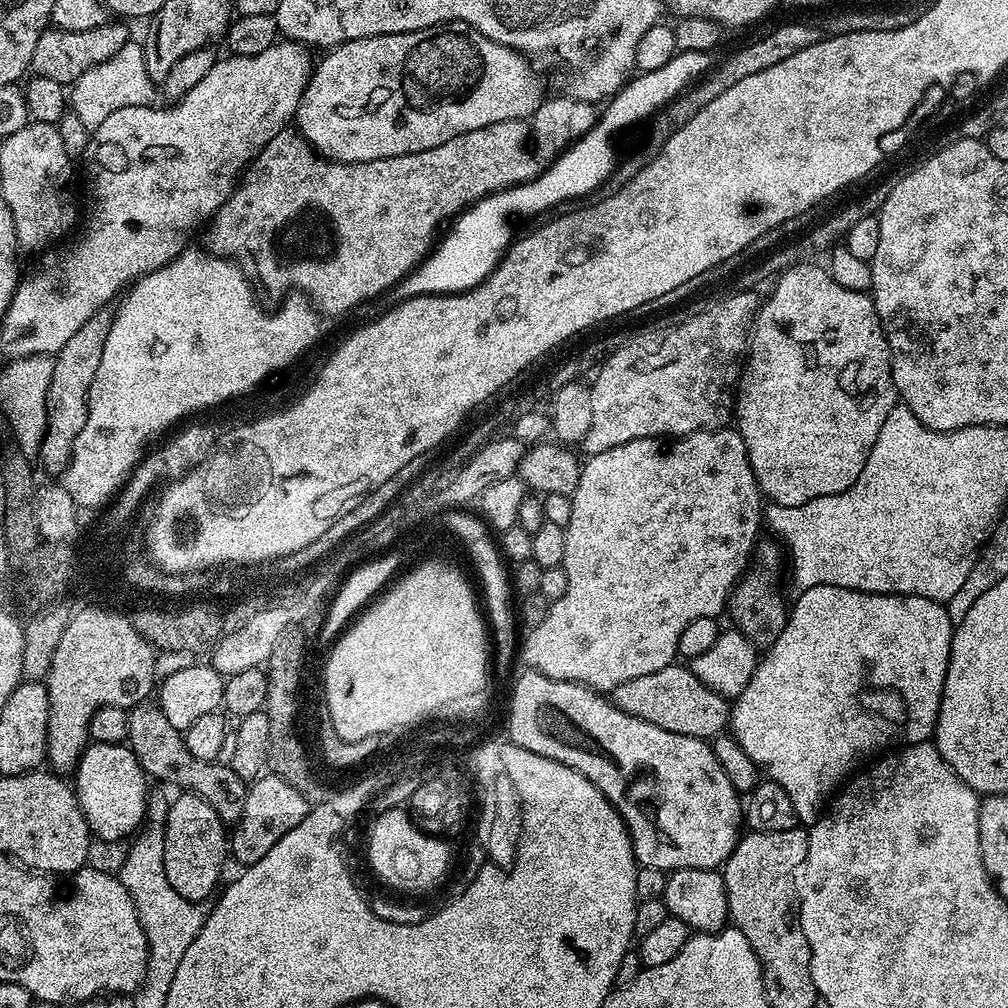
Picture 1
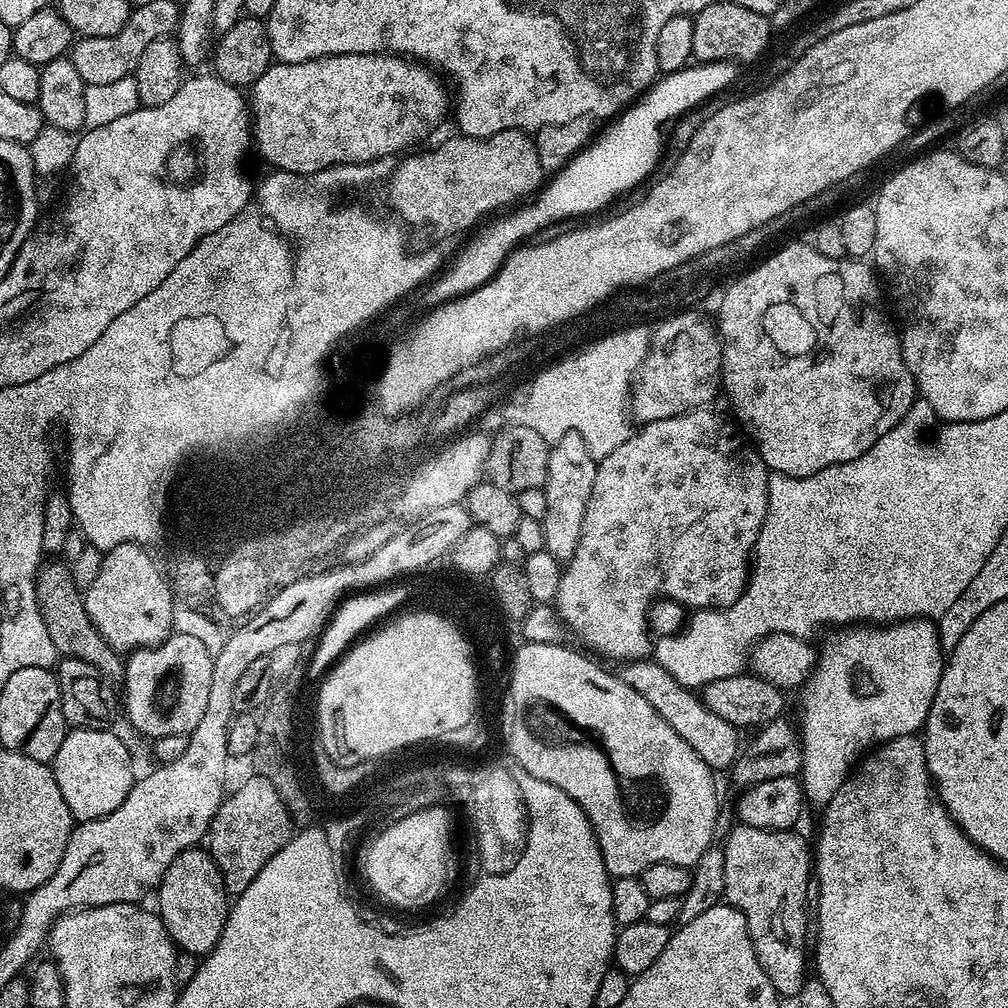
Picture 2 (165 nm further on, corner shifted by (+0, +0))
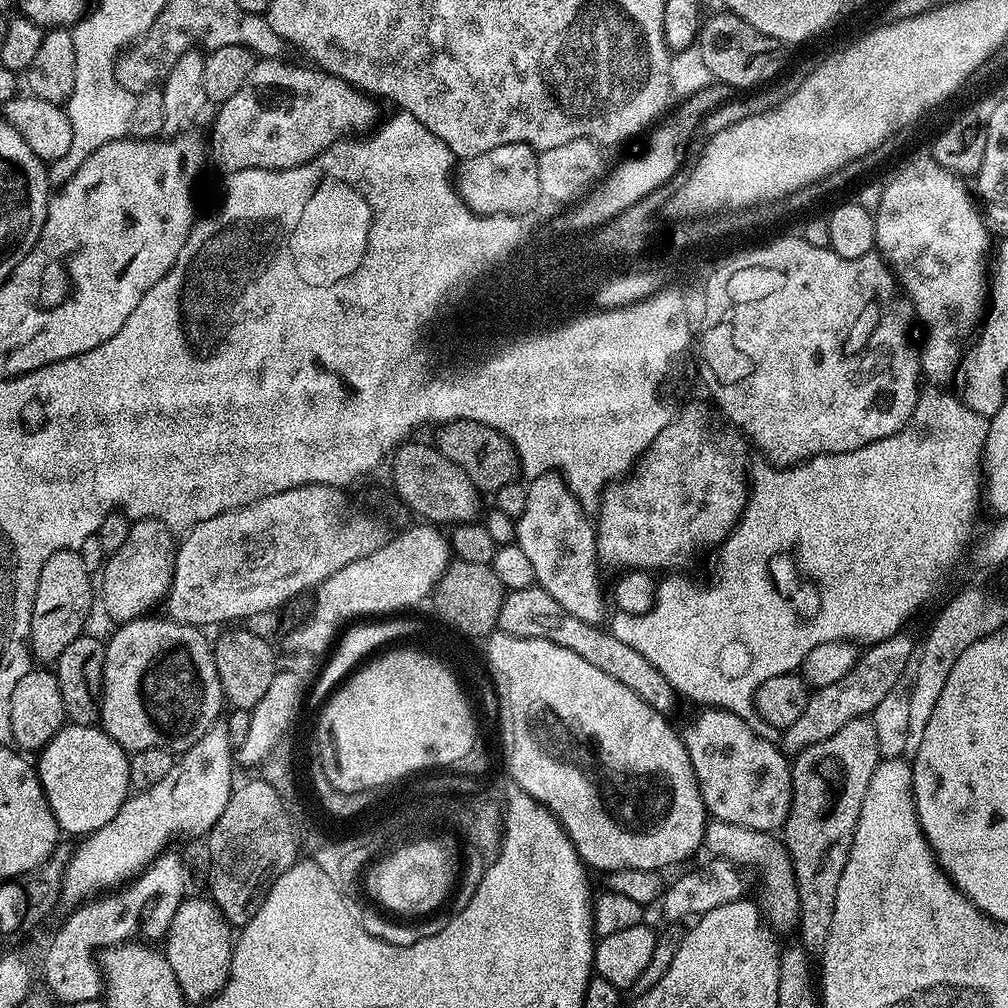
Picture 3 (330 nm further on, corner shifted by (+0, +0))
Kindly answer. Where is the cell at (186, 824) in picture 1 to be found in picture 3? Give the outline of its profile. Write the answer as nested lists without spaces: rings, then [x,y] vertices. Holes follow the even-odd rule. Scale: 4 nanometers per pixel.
[[[186,898],[178,906],[163,941],[162,951],[168,957],[170,970],[174,970],[174,978],[178,978],[178,986],[189,1005],[203,1006],[220,993],[222,986],[226,986],[233,943],[233,925],[229,924],[220,907],[211,898]]]

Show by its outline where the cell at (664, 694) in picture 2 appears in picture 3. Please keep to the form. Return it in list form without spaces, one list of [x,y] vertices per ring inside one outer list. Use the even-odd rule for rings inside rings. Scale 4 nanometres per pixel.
[[[539,586],[513,592],[505,591],[496,626],[499,631],[514,638],[545,640],[554,642],[554,646],[566,646],[566,650],[574,650],[578,658],[586,658],[590,666],[598,666],[602,674],[610,674],[614,682],[622,682],[626,690],[634,690],[634,694],[638,694],[638,698],[642,698],[642,702],[646,702],[656,712],[671,713],[671,708],[678,701],[676,689],[670,686],[670,682],[658,669],[646,662],[646,658],[642,658],[642,654],[638,654],[638,650],[633,650],[626,646],[626,642],[614,638],[611,630],[574,618],[573,614],[568,614]]]

